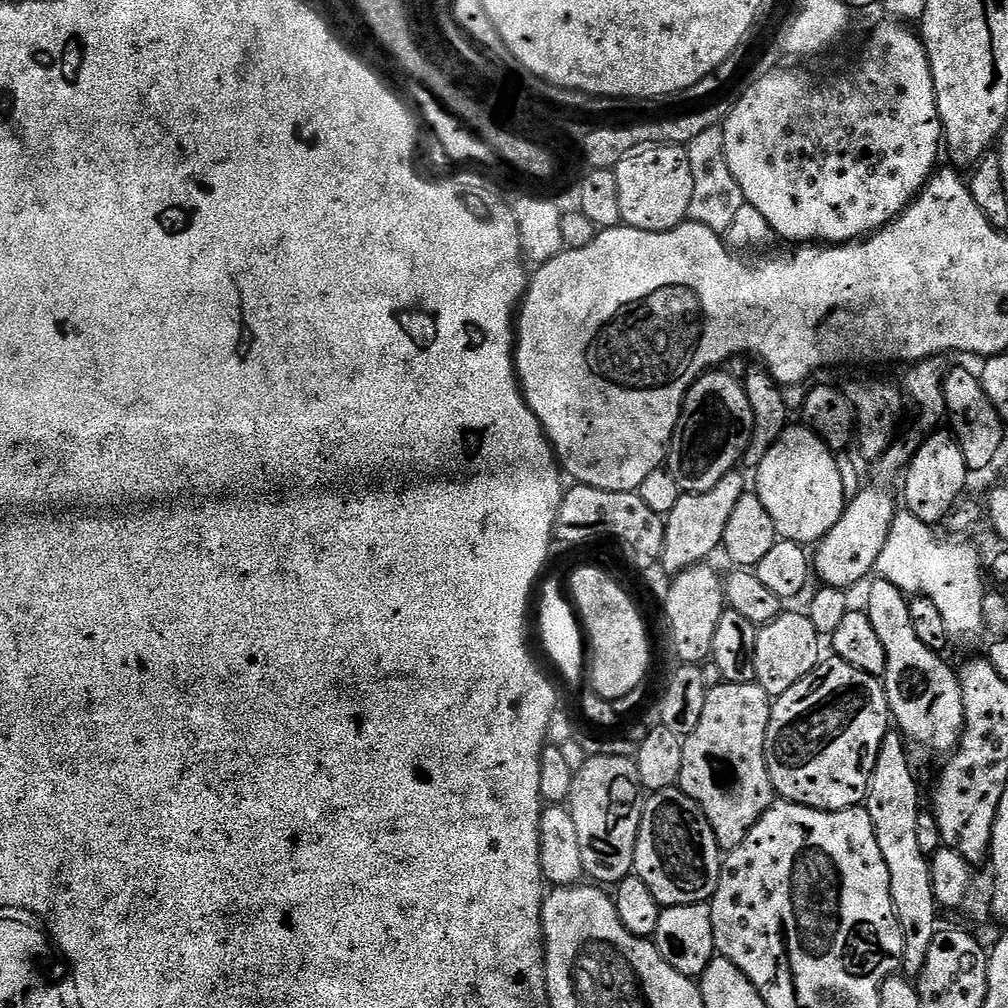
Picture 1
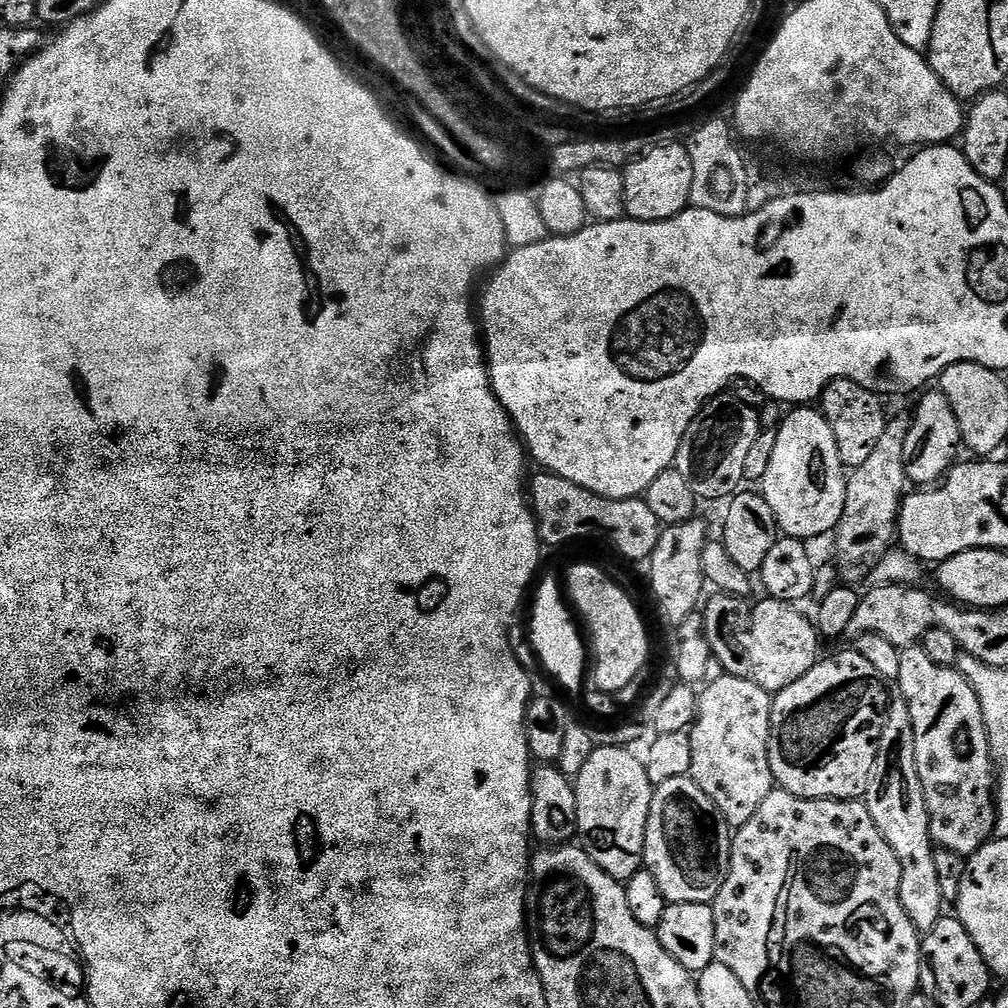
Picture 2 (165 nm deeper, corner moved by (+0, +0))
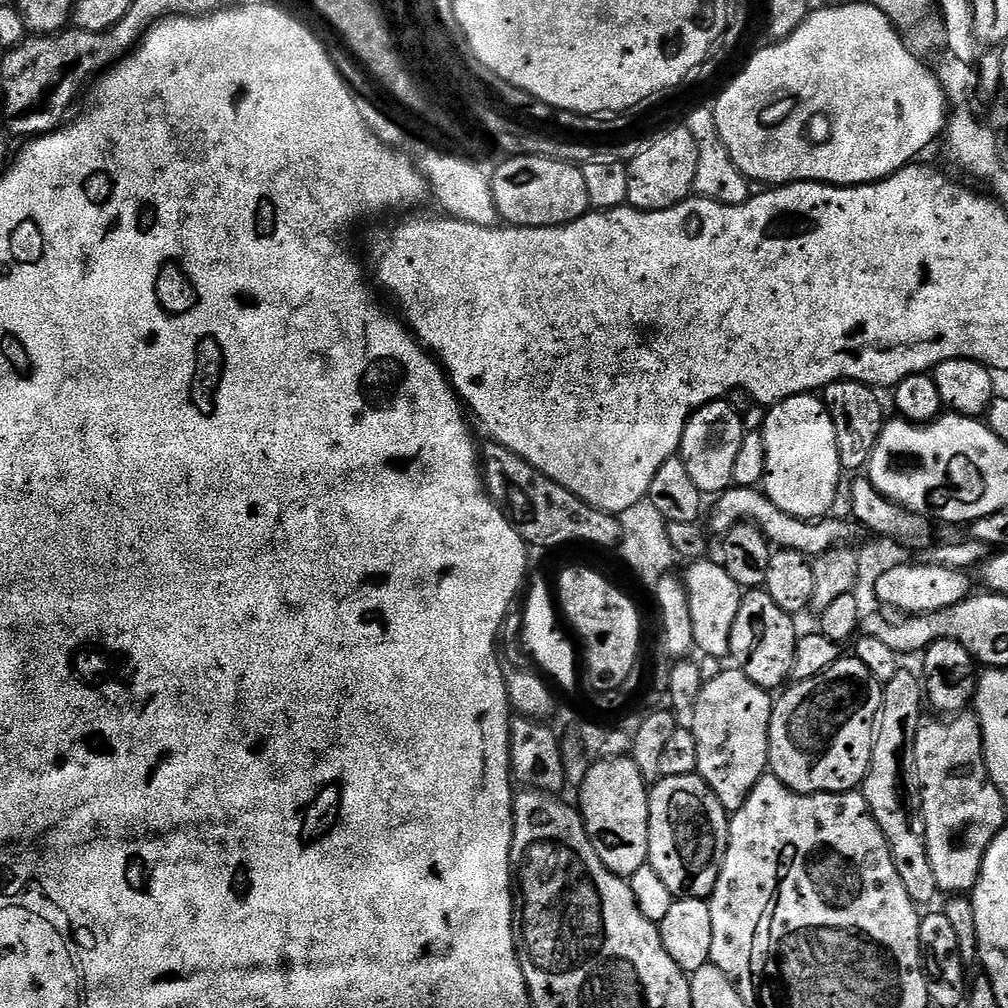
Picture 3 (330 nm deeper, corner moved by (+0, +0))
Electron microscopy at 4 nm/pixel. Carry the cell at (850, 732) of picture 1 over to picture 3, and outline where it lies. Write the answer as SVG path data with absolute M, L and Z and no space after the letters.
M840 658L814 678L789 683L780 694L772 705L768 731L771 775L795 792L859 789L872 757L880 703L884 700L882 681L860 660Z

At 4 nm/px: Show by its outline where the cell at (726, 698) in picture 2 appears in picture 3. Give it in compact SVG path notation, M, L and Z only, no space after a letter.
M739 670L720 672L701 688L690 709L690 727L698 742L696 772L714 790L718 802L729 812L737 812L750 790L769 771L768 731L773 697Z

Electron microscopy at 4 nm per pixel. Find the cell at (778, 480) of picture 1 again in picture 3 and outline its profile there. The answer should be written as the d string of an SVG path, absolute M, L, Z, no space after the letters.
M801 394L779 400L767 409L763 422L764 495L791 516L803 520L827 517L840 488L842 469L834 422L823 399L816 394Z

